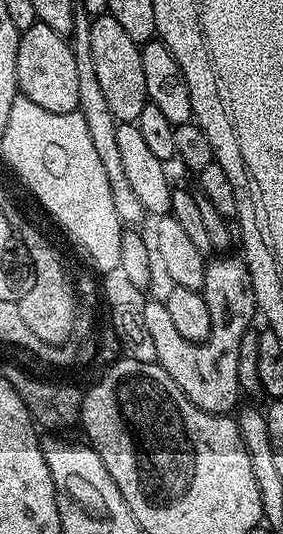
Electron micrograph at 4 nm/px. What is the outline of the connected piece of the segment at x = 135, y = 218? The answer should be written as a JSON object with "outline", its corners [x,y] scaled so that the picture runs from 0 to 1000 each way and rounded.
{"outline":[[[272,49],[254,54],[247,69],[254,99],[276,116],[276,184],[283,185],[279,210],[304,221],[304,236],[318,243],[318,258],[332,266],[332,281],[346,281],[346,296],[375,316],[375,333],[389,333],[389,363],[403,363],[403,393],[417,393],[428,421],[495,423],[516,410],[502,378],[473,365],[445,324],[431,320],[431,296],[417,296],[417,227],[389,213],[389,199],[360,178],[360,161],[346,155],[346,139],[332,139],[332,109],[318,109],[318,56],[307,49]]]}

